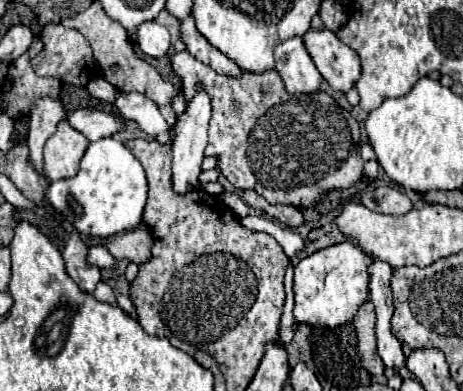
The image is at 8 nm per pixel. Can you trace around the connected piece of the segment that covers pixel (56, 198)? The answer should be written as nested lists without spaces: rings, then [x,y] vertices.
[[[101,138],[89,144],[77,176],[49,184],[45,200],[57,212],[61,212],[81,234],[107,238],[133,230],[141,222],[147,200],[145,170],[123,142],[115,138]]]

